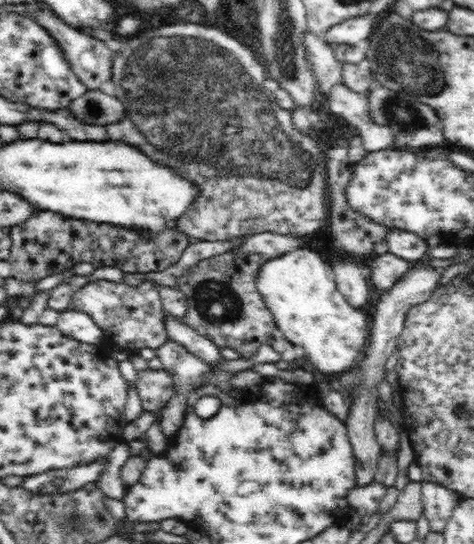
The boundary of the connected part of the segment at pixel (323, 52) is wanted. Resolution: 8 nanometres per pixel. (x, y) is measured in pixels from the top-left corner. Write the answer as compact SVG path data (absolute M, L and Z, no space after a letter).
M314 32L308 34L304 40L304 50L307 52L308 62L311 64L314 79L322 94L322 99L332 92L334 86L343 84L342 60L337 57L336 50L323 37Z

